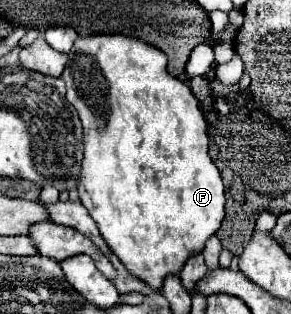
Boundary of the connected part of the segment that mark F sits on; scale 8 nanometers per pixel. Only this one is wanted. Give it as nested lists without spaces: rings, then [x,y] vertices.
[[[95,34],[95,36],[85,36],[77,38],[71,52],[69,52],[69,62],[67,68],[61,76],[67,84],[67,100],[75,106],[83,132],[85,132],[85,156],[83,156],[83,174],[79,182],[79,196],[81,204],[89,210],[91,218],[97,222],[101,236],[109,244],[109,248],[119,256],[119,260],[127,266],[127,270],[141,280],[145,280],[149,286],[155,290],[161,290],[163,278],[167,274],[177,274],[183,268],[183,262],[193,254],[201,252],[207,238],[217,232],[221,226],[221,220],[225,216],[225,194],[223,194],[223,182],[217,166],[213,164],[209,156],[209,138],[207,138],[207,122],[203,118],[203,112],[199,110],[199,102],[189,90],[189,86],[177,78],[173,78],[167,72],[167,56],[159,52],[157,48],[151,48],[151,44],[143,44],[141,40],[135,40],[131,36],[107,36],[107,34]]]

